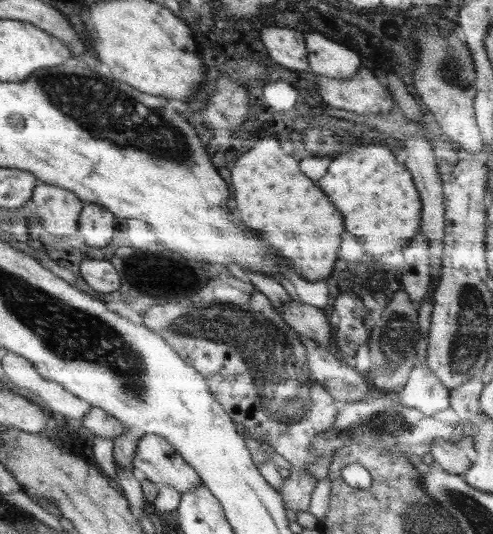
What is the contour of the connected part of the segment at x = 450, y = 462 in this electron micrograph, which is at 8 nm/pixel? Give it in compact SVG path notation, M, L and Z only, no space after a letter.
M443 439L434 442L430 453L439 468L461 476L473 464L472 455L467 448Z

